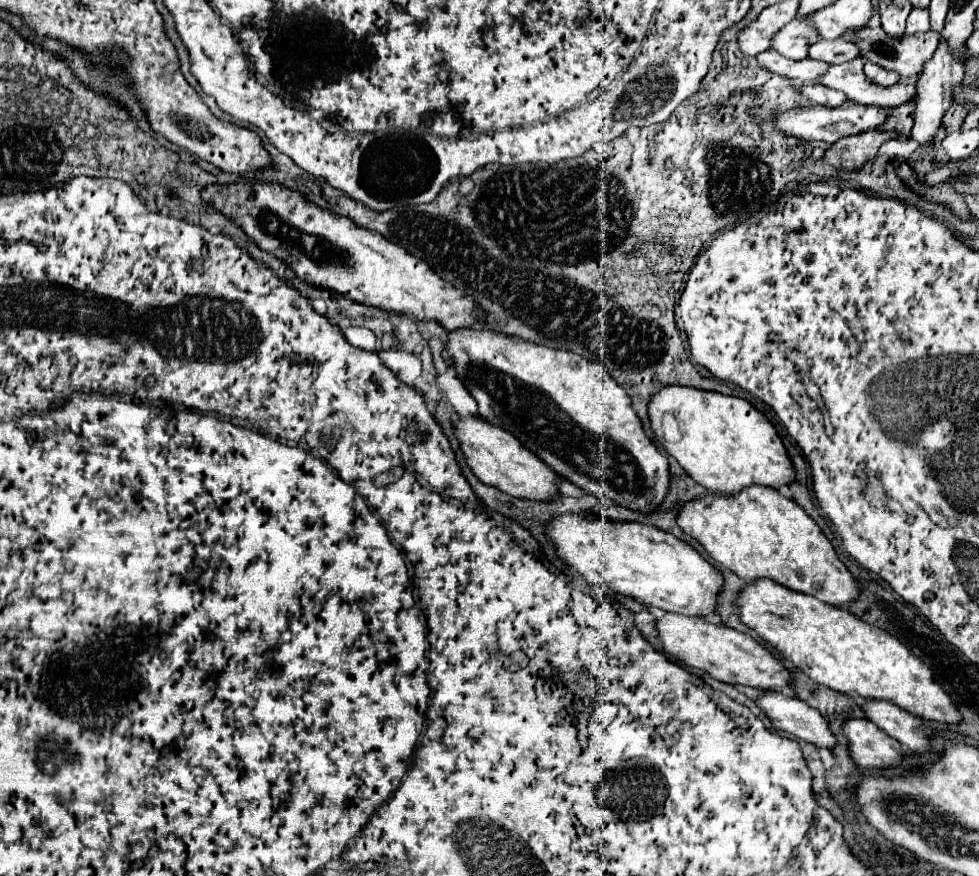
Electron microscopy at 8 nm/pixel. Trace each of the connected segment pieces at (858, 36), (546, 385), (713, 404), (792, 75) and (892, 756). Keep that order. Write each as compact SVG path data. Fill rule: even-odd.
M862 26L858 30L848 30L842 38L854 42L860 48L860 58L864 62L876 62L878 66L884 66L886 70L898 72L902 76L902 80L912 80L916 78L916 74L920 72L920 66L924 66L924 58L932 56L932 50L936 50L936 34L932 34L932 30L928 34L916 34L916 38L900 38L900 42L896 42L894 38L888 38L888 34L884 34L882 28L868 28Z
M460 328L446 332L446 350L464 388L476 398L478 414L512 432L532 454L578 488L610 498L614 504L652 512L668 490L668 460L642 430L628 394L606 374L604 366L568 350L554 350L494 330Z
M670 384L648 400L648 418L656 440L706 490L732 494L748 484L778 488L794 480L792 462L774 426L742 398Z
M774 50L760 52L756 56L756 60L760 62L760 66L764 66L766 70L770 70L778 76L784 76L788 80L802 80L802 82L816 82L816 78L824 72L824 68L828 68L828 64L824 64L824 62L812 60L812 58L790 60L790 58L776 54Z
M866 718L844 720L842 732L848 740L848 752L860 768L886 768L898 764L904 756L900 742Z

